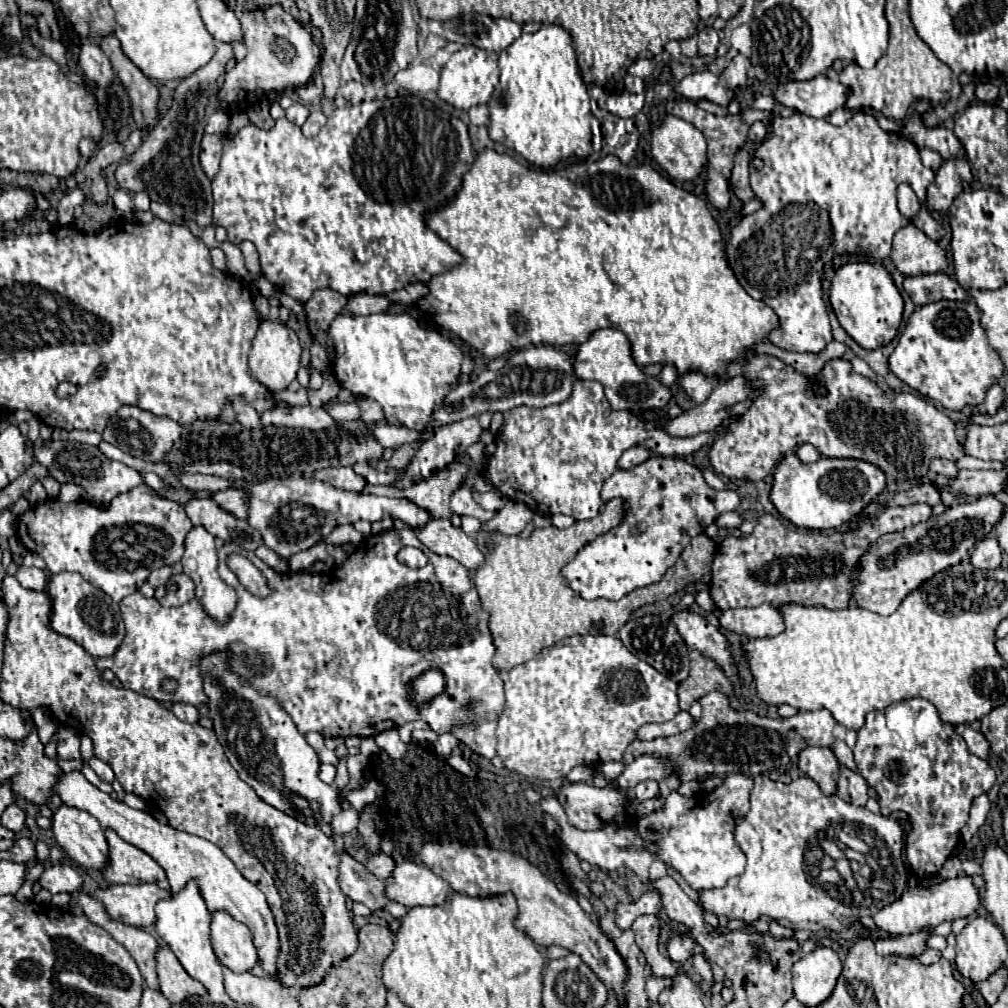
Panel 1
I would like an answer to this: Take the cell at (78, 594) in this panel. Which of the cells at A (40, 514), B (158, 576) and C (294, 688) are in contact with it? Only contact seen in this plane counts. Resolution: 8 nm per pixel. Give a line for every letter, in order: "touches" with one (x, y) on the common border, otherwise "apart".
A: touches (88, 582)
B: apart
C: touches (122, 637)

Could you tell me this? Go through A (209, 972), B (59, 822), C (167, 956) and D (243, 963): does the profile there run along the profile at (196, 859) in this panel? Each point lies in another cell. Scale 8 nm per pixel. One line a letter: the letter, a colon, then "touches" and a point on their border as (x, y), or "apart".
A: touches (199, 891)
B: touches (85, 811)
C: apart
D: touches (246, 926)

